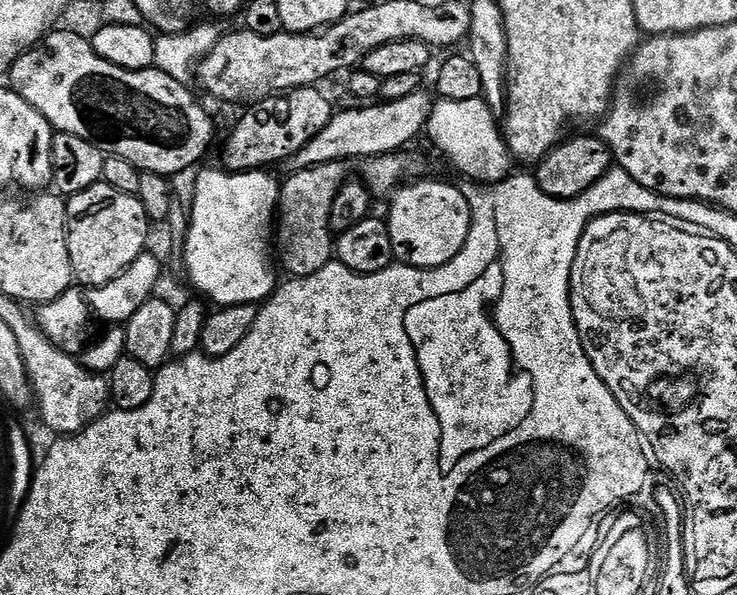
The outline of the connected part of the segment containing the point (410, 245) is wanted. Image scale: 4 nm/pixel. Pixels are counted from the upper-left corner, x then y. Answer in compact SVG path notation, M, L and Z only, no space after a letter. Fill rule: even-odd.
M428 179L403 185L391 197L386 215L396 260L412 268L437 268L450 262L462 250L472 225L472 211L459 187Z

